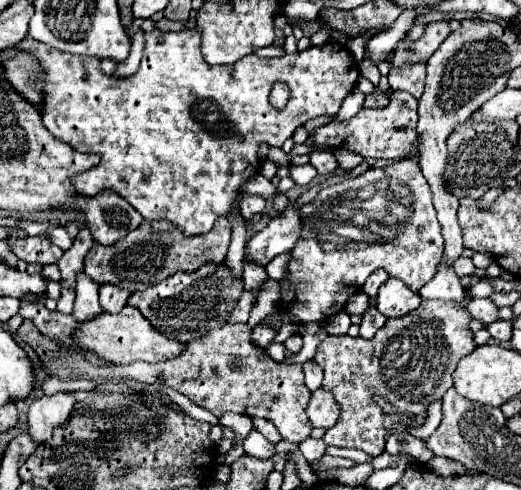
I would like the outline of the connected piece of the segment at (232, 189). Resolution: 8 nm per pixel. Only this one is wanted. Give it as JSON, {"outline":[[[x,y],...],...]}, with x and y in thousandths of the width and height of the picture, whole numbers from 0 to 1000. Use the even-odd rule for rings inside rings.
{"outline":[[[294,59],[278,65],[278,82],[271,137],[244,161],[198,153],[190,145],[190,120],[182,116],[121,108],[60,76],[48,76],[40,96],[67,108],[90,149],[83,190],[86,259],[102,271],[102,280],[129,288],[140,304],[194,316],[194,333],[186,341],[140,361],[148,390],[175,402],[186,390],[213,386],[240,402],[278,447],[317,447],[363,484],[393,480],[405,471],[417,443],[440,439],[440,427],[447,427],[447,394],[455,394],[455,386],[463,386],[486,353],[497,353],[493,341],[501,324],[493,308],[501,292],[512,292],[516,300],[543,300],[543,292],[562,280],[566,263],[585,255],[593,243],[643,235],[689,161],[685,124],[651,88],[589,96],[578,108],[532,120],[474,112],[451,133],[405,137],[386,116],[386,71],[378,59],[336,67],[309,67]],[[528,165],[551,169],[559,190],[543,222],[528,222],[516,210],[520,173]]]}

